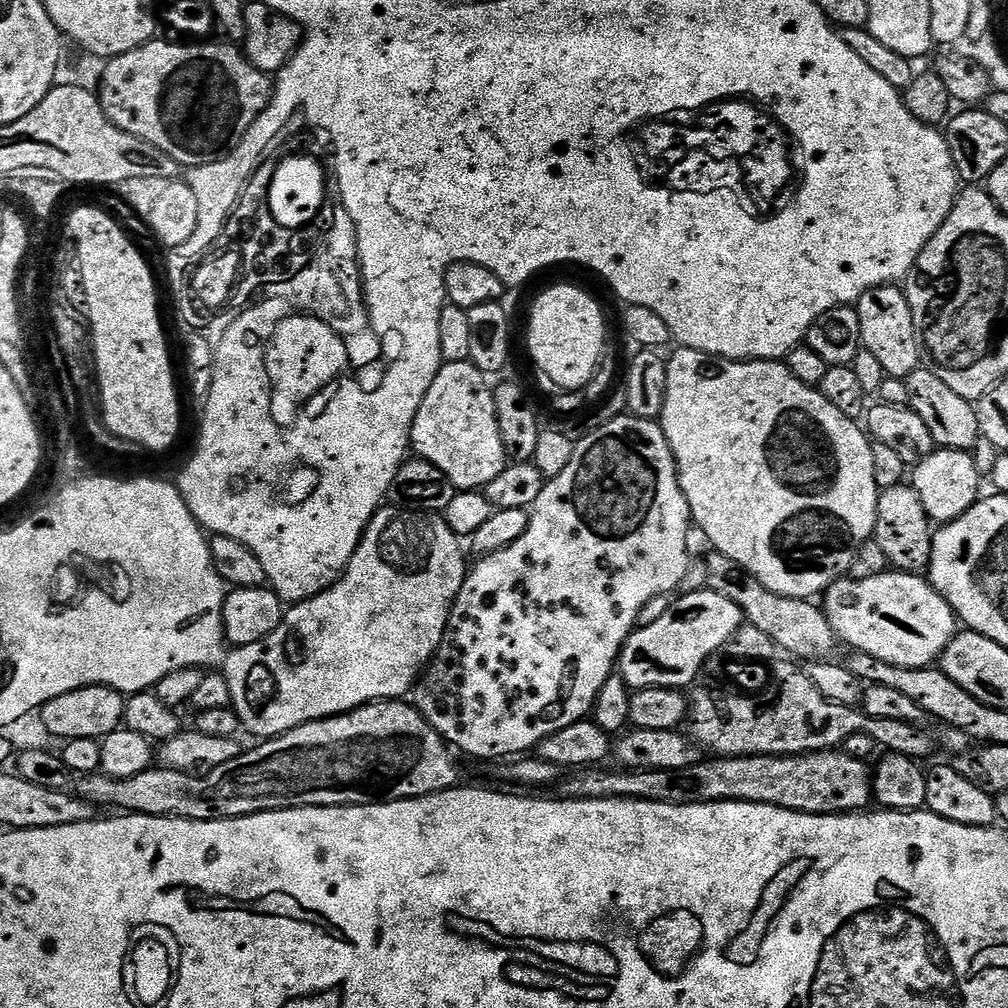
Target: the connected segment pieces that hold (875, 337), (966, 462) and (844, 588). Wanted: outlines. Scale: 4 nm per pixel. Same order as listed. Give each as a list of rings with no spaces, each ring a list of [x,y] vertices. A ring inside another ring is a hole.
[[[884,284],[881,288],[871,288],[862,294],[855,305],[860,327],[860,343],[863,351],[874,354],[882,365],[885,376],[905,379],[922,364],[922,345],[916,327],[910,302],[904,297],[903,287]]]
[[[937,447],[925,460],[919,461],[910,472],[910,487],[918,494],[920,506],[929,521],[936,520],[937,525],[948,524],[956,520],[966,510],[976,505],[981,495],[982,477],[978,466],[974,466],[971,451],[959,452],[953,448]]]
[[[889,570],[874,578],[841,578],[823,593],[823,600],[829,626],[849,644],[849,649],[865,652],[894,666],[927,668],[935,665],[947,650],[947,644],[958,632],[958,617],[946,602],[946,598],[942,598],[942,594],[938,594],[935,586],[923,575],[915,572]]]

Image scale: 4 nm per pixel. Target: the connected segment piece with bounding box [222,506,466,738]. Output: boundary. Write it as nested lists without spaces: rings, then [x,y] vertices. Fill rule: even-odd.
[[[382,506],[374,514],[374,518],[366,526],[350,562],[341,572],[338,579],[325,592],[319,592],[314,598],[293,604],[285,611],[282,622],[266,638],[253,644],[242,644],[231,649],[232,653],[224,660],[222,675],[230,682],[232,707],[235,708],[241,725],[248,728],[256,738],[281,736],[283,732],[294,730],[311,720],[325,720],[331,716],[340,716],[360,708],[364,704],[372,704],[375,700],[398,700],[415,689],[422,673],[427,669],[431,659],[440,648],[444,631],[448,625],[448,615],[452,612],[452,604],[462,590],[466,575],[464,552],[460,549],[461,537],[447,524],[445,517],[439,512],[415,512],[409,508]]]

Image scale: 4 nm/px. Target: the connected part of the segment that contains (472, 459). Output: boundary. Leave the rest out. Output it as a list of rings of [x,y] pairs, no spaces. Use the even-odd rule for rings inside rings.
[[[467,360],[444,364],[434,378],[430,390],[426,390],[426,398],[422,398],[422,406],[418,406],[418,414],[412,427],[411,451],[421,460],[429,460],[458,490],[482,490],[506,466],[502,434],[498,430],[498,418],[494,406],[493,385],[488,385],[489,377],[478,371]]]

